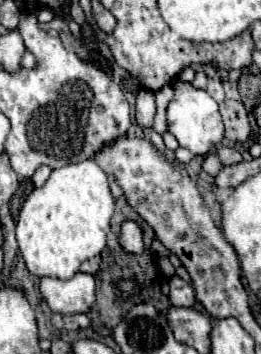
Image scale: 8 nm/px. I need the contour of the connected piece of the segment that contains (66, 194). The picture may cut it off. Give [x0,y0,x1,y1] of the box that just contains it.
[16,159,114,279]

